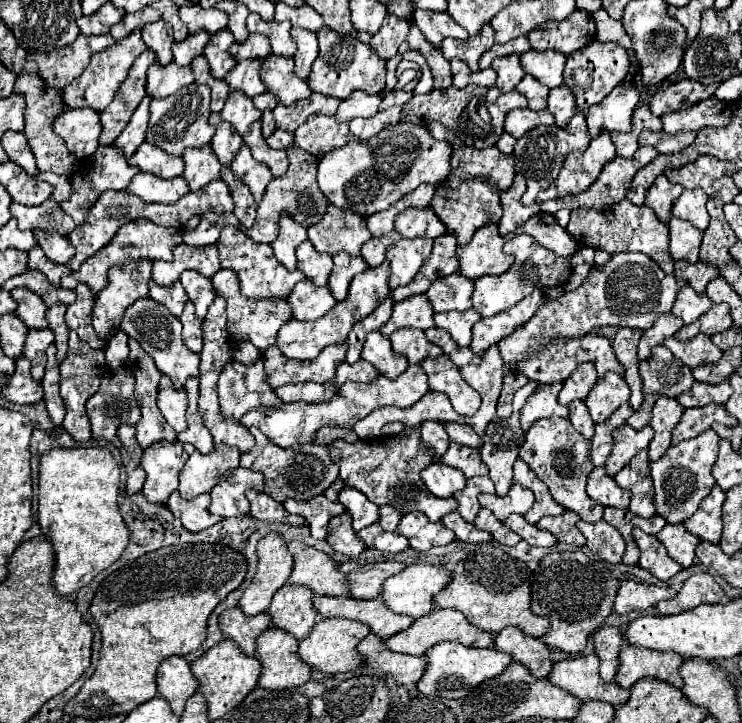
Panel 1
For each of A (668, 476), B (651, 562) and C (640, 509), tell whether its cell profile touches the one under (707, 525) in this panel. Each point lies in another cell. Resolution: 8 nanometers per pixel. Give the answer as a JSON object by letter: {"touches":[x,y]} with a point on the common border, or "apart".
{"A":{"touches":[700,502]},"B":"apart","C":"apart"}

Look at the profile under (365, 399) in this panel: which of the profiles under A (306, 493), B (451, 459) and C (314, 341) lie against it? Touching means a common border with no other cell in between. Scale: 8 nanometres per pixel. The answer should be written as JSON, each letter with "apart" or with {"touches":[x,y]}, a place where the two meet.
{"A":{"touches":[275,443]},"B":"apart","C":"apart"}

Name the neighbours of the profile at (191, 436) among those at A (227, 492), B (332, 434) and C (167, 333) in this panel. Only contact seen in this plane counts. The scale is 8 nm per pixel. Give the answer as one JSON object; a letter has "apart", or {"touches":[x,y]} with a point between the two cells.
{"A":"apart","B":"apart","C":{"touches":[187,379]}}

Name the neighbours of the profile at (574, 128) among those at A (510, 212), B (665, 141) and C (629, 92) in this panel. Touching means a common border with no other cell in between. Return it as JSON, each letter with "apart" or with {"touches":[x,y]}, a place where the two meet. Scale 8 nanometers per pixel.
{"A":{"touches":[525,190]},"B":"apart","C":{"touches":[587,125]}}

